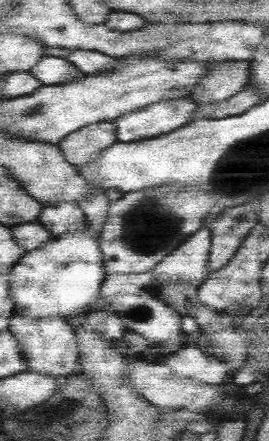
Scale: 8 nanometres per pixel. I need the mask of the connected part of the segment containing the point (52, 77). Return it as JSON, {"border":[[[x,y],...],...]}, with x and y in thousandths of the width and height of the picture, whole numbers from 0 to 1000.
{"border":[[[160,129],[108,166],[167,193],[234,193],[316,175],[309,161],[294,161],[271,143],[234,129]]]}

